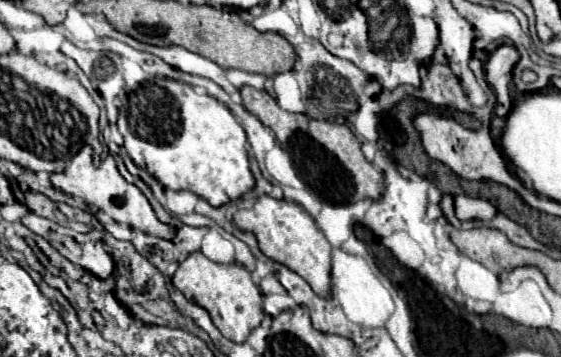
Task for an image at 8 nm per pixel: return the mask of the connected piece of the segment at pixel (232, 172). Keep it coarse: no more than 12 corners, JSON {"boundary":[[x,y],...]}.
{"boundary":[[153,77],[117,127],[137,167],[219,207],[253,189],[221,101]]}

